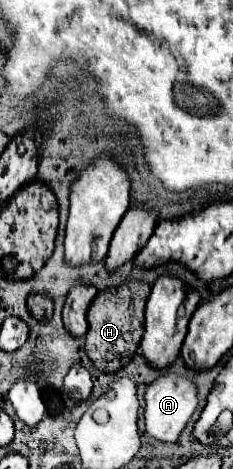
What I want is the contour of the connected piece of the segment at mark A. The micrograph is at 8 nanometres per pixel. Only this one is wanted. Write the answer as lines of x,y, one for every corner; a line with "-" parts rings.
173,372
159,376
145,392
145,430
151,438
161,442
177,442
181,430
197,408
197,388
191,380

